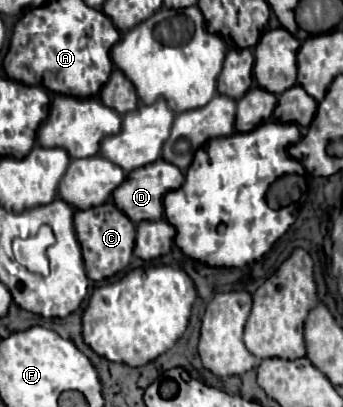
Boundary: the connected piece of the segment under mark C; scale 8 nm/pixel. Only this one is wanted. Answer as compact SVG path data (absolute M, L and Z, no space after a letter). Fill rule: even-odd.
M113 202L89 210L75 210L75 232L83 248L85 270L91 280L99 282L111 278L129 264L135 244L135 224L125 214L121 214Z

